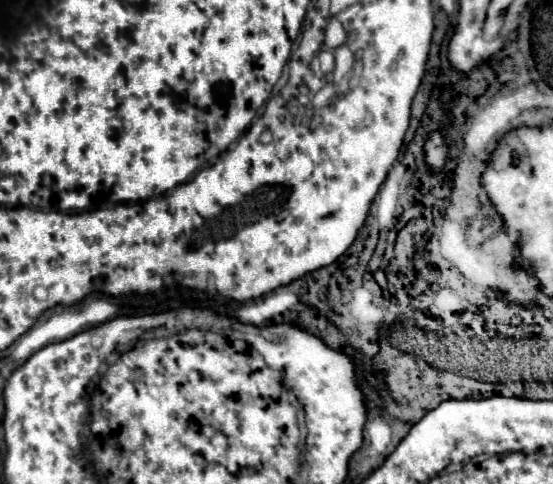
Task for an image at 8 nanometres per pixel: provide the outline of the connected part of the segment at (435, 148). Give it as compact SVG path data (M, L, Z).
M440 132L430 134L430 138L426 140L424 150L426 150L426 162L428 162L428 166L432 166L436 172L442 170L442 168L444 168L444 160L446 160L448 148L446 148L444 138L442 138Z

